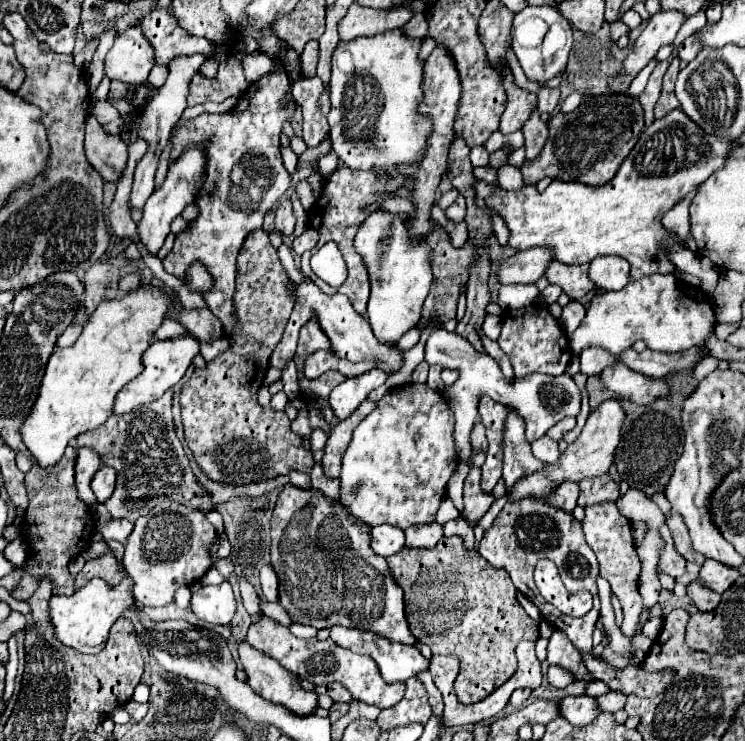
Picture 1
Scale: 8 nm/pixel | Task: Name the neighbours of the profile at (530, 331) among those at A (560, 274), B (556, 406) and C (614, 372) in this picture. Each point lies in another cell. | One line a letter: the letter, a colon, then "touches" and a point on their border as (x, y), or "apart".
A: apart
B: touches (538, 372)
C: apart

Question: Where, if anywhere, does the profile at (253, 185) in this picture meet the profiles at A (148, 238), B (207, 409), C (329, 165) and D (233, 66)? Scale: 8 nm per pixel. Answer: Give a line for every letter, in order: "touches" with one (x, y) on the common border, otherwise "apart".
A: touches (204, 165)
B: touches (235, 279)
C: apart
D: touches (244, 90)

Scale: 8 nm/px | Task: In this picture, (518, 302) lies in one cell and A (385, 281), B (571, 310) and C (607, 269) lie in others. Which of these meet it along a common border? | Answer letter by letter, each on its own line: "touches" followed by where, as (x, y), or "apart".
A: apart
B: apart
C: apart

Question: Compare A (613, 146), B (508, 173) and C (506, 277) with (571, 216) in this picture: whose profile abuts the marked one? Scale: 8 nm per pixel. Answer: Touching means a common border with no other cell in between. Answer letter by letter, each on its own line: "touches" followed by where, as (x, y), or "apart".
A: touches (610, 178)
B: touches (504, 188)
C: touches (538, 246)

